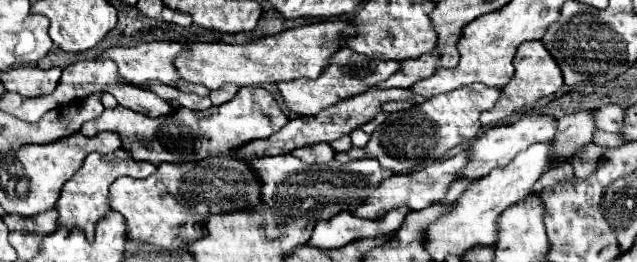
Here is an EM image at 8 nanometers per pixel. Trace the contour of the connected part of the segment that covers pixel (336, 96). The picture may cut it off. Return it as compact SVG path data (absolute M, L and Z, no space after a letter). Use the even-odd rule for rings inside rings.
M341 47L333 57L329 67L325 67L321 79L297 79L279 83L279 91L287 101L287 107L291 113L297 115L317 115L317 111L323 111L325 107L337 105L343 99L351 99L353 95L365 93L373 89L377 83L389 79L399 69L399 61L381 61L373 57L365 57L361 53L351 51L349 47Z

